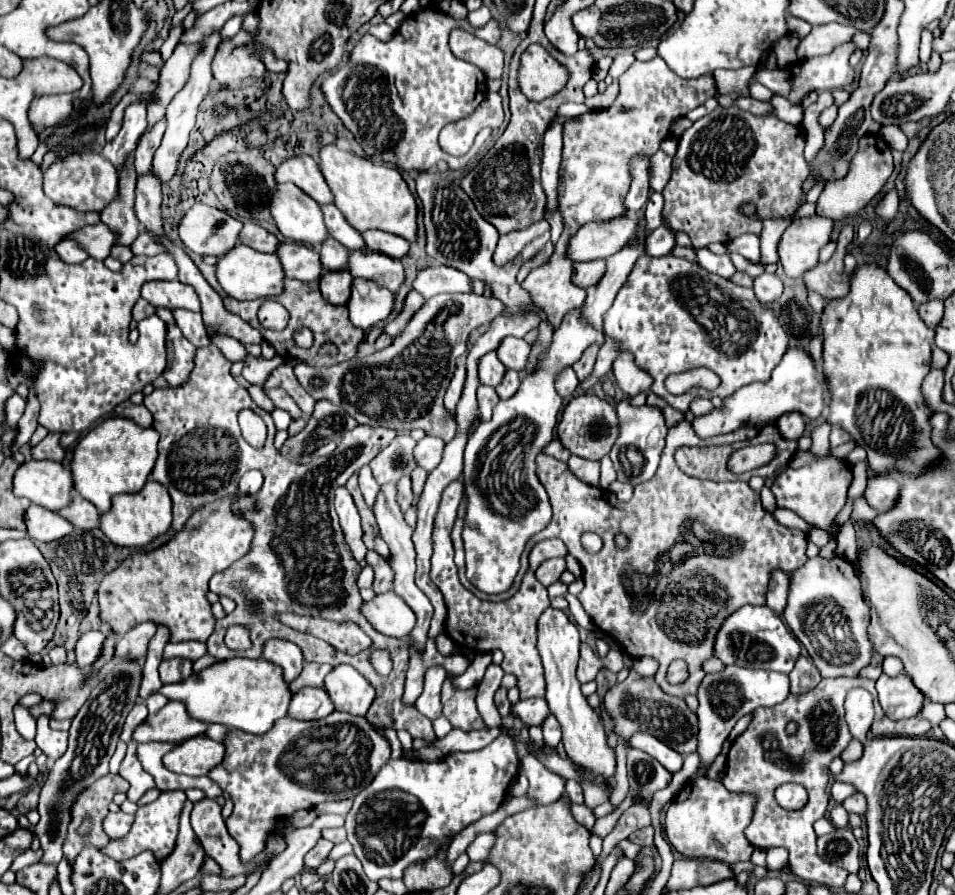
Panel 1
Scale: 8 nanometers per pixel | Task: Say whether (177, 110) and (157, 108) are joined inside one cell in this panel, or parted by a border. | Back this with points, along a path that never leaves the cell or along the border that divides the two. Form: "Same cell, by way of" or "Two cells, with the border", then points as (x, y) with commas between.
Two cells, with the border (165, 118), (167, 106), (171, 103), (174, 95), (181, 91), (182, 87), (187, 83), (192, 61), (201, 49), (199, 44)

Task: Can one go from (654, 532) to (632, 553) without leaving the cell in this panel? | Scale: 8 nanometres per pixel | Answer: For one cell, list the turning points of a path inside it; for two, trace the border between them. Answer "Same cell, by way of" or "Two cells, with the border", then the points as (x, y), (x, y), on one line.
Same cell, by way of (648, 542)

